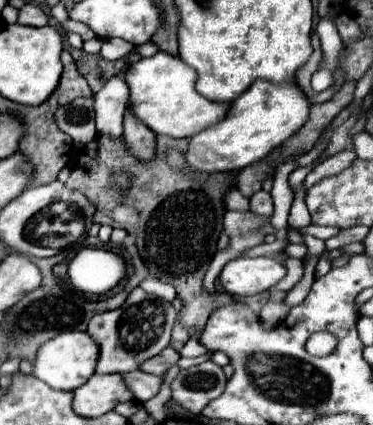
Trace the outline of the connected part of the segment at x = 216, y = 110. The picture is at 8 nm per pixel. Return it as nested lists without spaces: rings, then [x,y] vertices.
[[[165,51],[129,65],[125,81],[129,85],[129,105],[133,107],[133,113],[147,127],[151,127],[153,133],[163,133],[173,139],[189,139],[197,135],[199,131],[221,121],[231,107],[231,103],[215,103],[199,95],[195,89],[197,73],[179,57]]]

